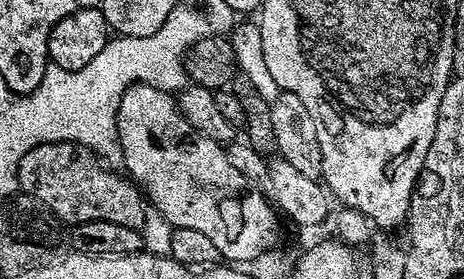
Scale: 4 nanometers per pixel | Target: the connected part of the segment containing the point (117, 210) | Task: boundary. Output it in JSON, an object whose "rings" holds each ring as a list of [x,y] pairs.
{"rings":[[[38,144],[29,150],[29,154],[25,154],[25,158],[21,158],[17,184],[24,197],[49,209],[56,220],[67,226],[117,222],[118,225],[139,230],[148,210],[142,191],[126,175],[118,176],[95,153],[82,148],[80,144]]]}

